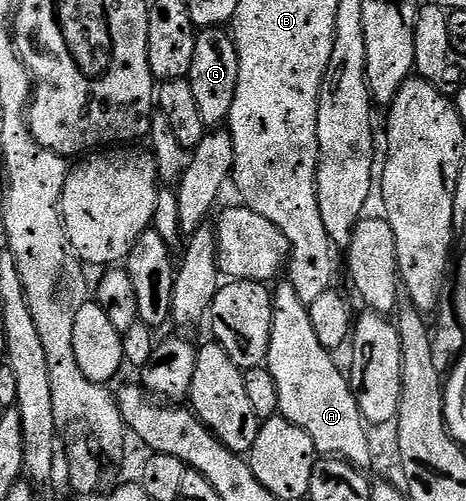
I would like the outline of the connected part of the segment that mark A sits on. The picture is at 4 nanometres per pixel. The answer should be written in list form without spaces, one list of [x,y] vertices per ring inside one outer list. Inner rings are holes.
[[[286,278],[281,279],[276,286],[272,292],[272,325],[266,366],[270,374],[274,374],[274,383],[278,385],[279,415],[294,422],[294,426],[306,430],[321,457],[346,460],[356,468],[367,469],[367,464],[372,464],[374,460],[367,442],[368,428],[363,414],[358,410],[349,377],[345,369],[343,372],[336,365],[336,360],[332,357],[335,355],[329,348],[318,342],[318,333],[310,323],[308,306],[302,302],[302,298],[298,298],[298,290],[294,290],[294,286]]]

